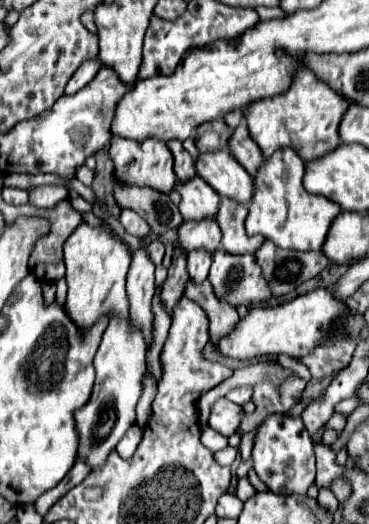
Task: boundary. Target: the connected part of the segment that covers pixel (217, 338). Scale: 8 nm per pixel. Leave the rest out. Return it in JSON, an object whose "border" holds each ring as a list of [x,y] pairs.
{"border":[[[204,281],[204,285],[196,287],[194,283],[186,285],[186,293],[188,299],[192,299],[194,303],[200,303],[200,307],[206,311],[208,319],[210,319],[210,341],[212,343],[220,343],[228,333],[232,333],[236,329],[238,323],[238,313],[236,309],[228,307],[226,303],[220,303],[214,293],[212,293],[212,285],[208,281]]]}

